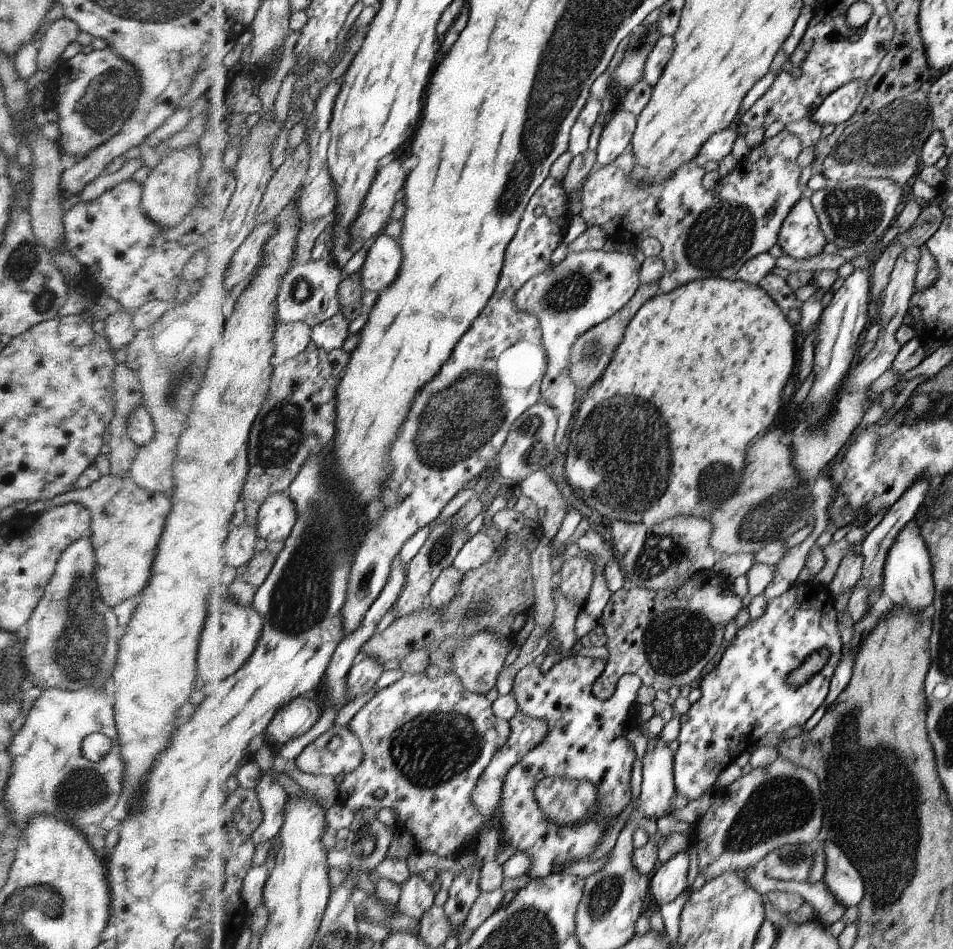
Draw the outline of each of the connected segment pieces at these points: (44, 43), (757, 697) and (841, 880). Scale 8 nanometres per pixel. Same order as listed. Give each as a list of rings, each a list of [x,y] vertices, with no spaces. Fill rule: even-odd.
[[[62,17],[54,22],[38,44],[37,70],[44,70],[56,62],[68,44],[76,41],[80,31],[76,22],[69,18]]]
[[[805,581],[792,585],[784,594],[767,600],[766,609],[758,619],[750,619],[745,626],[737,629],[734,639],[724,650],[723,657],[714,670],[701,678],[696,685],[700,689],[700,698],[691,704],[684,715],[678,715],[680,730],[677,748],[674,751],[675,792],[694,800],[711,790],[720,772],[732,764],[740,754],[752,752],[755,744],[768,732],[780,734],[788,728],[806,724],[830,692],[831,681],[841,659],[842,641],[838,631],[838,616],[835,609],[835,596],[827,586],[817,581]],[[827,648],[830,651],[826,666],[817,672],[806,684],[791,687],[788,674],[798,668],[812,652]]]
[[[824,839],[823,851],[826,861],[823,881],[826,888],[846,909],[858,906],[865,893],[865,884],[857,868],[835,842]]]

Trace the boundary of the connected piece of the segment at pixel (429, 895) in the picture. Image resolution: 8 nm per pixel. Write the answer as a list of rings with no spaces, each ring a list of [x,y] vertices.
[[[412,874],[411,879],[403,884],[400,912],[414,918],[422,918],[436,902],[436,890],[430,886],[429,879],[422,874]]]

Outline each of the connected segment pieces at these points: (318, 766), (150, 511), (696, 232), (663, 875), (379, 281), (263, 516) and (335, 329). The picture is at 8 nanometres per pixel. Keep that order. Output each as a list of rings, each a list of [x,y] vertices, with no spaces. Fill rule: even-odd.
[[[336,726],[329,730],[326,734],[323,734],[319,739],[316,739],[313,743],[310,743],[304,752],[299,754],[296,758],[296,764],[300,770],[310,774],[324,774],[324,776],[342,776],[348,773],[358,770],[364,762],[364,747],[360,737],[349,727]],[[339,736],[343,743],[336,749],[330,748],[330,742]]]
[[[104,475],[88,487],[54,497],[45,510],[68,503],[80,503],[91,512],[89,535],[96,554],[94,578],[104,604],[114,608],[140,593],[150,578],[156,547],[172,508],[170,492],[143,489],[132,478]]]
[[[784,129],[772,138],[764,138],[761,144],[750,150],[749,155],[738,162],[728,178],[719,180],[714,188],[704,190],[702,177],[705,171],[695,160],[680,167],[675,176],[662,185],[644,185],[634,181],[629,174],[635,165],[635,158],[632,149],[628,148],[614,162],[597,169],[582,184],[579,194],[582,209],[579,215],[588,227],[599,226],[609,237],[616,234],[618,229],[618,236],[622,238],[621,245],[625,247],[626,242],[631,247],[648,237],[659,240],[662,246],[660,256],[666,268],[658,283],[660,292],[664,294],[698,279],[720,277],[736,280],[739,270],[748,261],[756,255],[768,253],[779,242],[779,230],[802,196],[802,188],[798,184],[800,166],[796,164],[800,152],[801,138]]]
[[[681,852],[652,872],[652,898],[660,906],[675,901],[687,888],[688,862],[688,852]]]
[[[382,232],[370,249],[363,271],[363,285],[366,291],[381,293],[394,284],[400,276],[404,262],[402,246],[396,238]]]
[[[281,491],[266,498],[260,510],[259,536],[272,542],[290,538],[299,519],[296,501],[290,492]]]
[[[342,312],[313,327],[313,340],[320,349],[332,351],[338,348],[342,349],[350,334],[350,321]]]

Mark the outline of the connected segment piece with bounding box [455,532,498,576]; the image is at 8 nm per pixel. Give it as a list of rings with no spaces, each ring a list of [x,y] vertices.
[[[478,532],[460,549],[460,554],[455,560],[455,567],[466,576],[470,571],[485,565],[496,552],[498,552],[498,548],[490,536]]]

